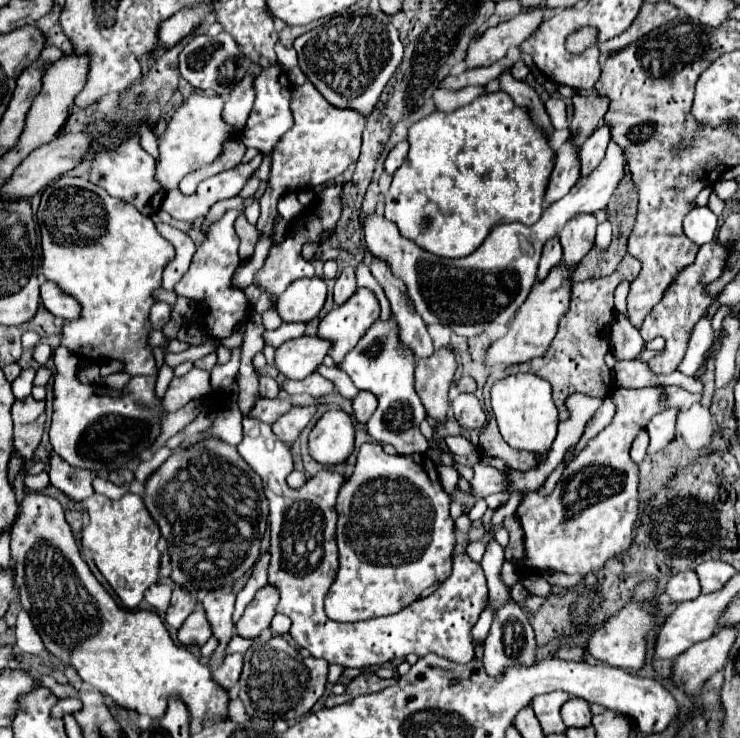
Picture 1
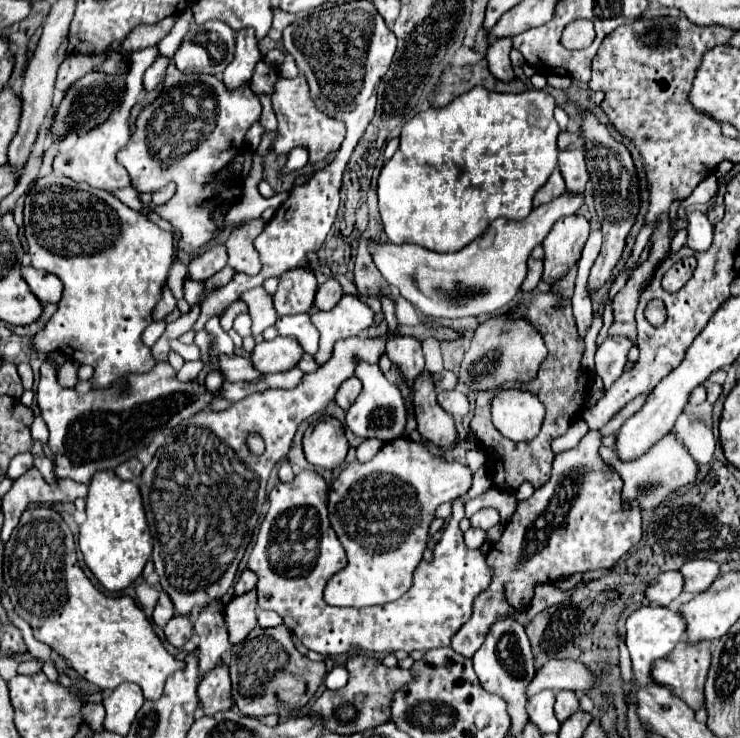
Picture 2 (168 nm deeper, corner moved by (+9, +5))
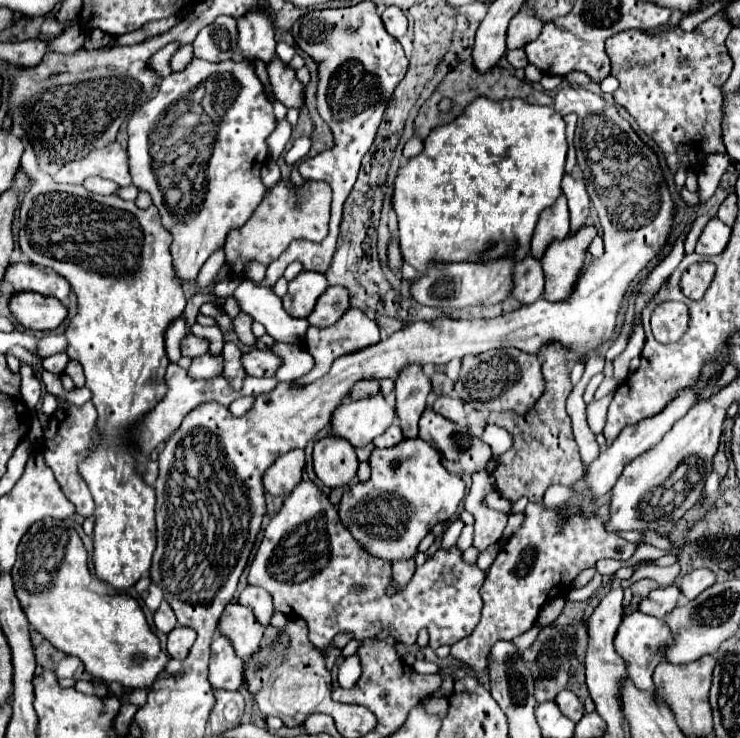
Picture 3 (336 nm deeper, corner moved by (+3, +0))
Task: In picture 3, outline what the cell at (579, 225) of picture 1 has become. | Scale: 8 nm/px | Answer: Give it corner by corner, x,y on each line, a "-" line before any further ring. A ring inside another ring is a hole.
583,225
579,231
569,233
567,239
555,239
547,247
541,263
545,271
545,293
547,301
563,301
571,295
585,263
585,253
591,241
598,235
593,225

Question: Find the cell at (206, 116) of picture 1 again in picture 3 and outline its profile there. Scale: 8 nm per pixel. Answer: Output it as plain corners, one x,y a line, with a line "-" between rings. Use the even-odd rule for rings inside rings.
191,61
187,69
183,69
181,73
171,73
167,79
161,81
157,95
147,101
141,109
137,109
129,121
129,147
127,147
127,155
129,155
129,171
133,177
133,185
139,187
141,191
147,191
153,197
155,207
161,213
161,221
163,227
173,235
173,243
171,243
171,253
173,253
173,263
175,263
175,271
181,283
195,279
199,269
203,267
203,263
207,261
207,257
225,243
227,233
233,227
241,227
247,223
247,219
253,215
253,211
257,209
257,205
263,201
267,189
261,183
259,171
267,161
267,143
265,139
271,135
271,131
275,129
275,115
273,115
273,105
267,101
267,97
263,95
263,85
255,75
255,67
247,61
221,61
221,63
209,63
209,61
-
183,115
195,115
197,123
193,127
173,127
173,123
177,119
181,119

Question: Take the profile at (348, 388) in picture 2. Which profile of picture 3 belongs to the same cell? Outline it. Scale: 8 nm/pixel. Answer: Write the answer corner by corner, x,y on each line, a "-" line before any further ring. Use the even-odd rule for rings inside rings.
359,381
353,385
351,393
349,393
349,399
357,401
357,399
365,399
365,397
371,397
379,393
379,383
377,381

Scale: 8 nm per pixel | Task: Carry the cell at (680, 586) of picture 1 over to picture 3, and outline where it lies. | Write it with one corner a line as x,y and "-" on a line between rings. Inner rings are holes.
677,585
659,587
659,589
651,591
651,593
639,603
639,611
663,619
665,615
669,615
669,613
677,607
679,595
681,595
681,591
679,591

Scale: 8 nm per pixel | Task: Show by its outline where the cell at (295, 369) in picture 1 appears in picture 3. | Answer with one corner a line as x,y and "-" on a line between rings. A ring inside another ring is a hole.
251,349
243,355
243,367
251,377
273,377
275,371
281,367
281,357
271,349

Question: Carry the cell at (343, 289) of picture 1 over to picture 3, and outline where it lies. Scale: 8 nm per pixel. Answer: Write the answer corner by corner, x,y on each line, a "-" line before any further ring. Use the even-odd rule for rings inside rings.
327,287
327,291
319,297
313,313
307,317
309,325
327,327
339,321
339,317
349,309
349,295
345,287

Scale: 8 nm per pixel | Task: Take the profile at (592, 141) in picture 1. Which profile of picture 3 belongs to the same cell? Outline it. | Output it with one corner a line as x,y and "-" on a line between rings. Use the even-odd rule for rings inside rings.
565,173
563,175
563,195
567,197
567,203
569,203
571,231
575,231
585,223
589,215
589,195
587,195
585,181
575,179
571,173

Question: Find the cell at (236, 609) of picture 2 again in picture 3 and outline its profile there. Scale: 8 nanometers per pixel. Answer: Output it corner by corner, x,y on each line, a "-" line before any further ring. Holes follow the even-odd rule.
229,603
219,619
219,631
233,641
237,655
245,659
259,649
265,627
255,619
249,607

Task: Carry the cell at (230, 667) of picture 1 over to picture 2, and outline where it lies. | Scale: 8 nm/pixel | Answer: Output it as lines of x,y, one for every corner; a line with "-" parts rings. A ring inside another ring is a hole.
217,666
213,674
205,674
197,688
199,702
203,706
205,716
213,716
215,712
225,712
231,708
231,680
227,666

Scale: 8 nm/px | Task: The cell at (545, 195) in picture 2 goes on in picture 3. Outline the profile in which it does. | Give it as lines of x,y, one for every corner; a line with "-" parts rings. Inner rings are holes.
561,195
539,217
539,223
537,223
537,227
533,231
533,239
531,239
531,255
541,259
545,247
553,239
563,239
567,233
569,233
569,211
567,211
567,199
563,199
563,195

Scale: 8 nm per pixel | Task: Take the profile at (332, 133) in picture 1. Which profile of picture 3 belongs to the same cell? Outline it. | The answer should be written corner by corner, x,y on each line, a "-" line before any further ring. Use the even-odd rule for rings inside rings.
275,59
267,65
269,81
273,87
275,97
287,107
299,107
299,111
305,107
305,91
299,79
295,77
295,71
289,69
281,59

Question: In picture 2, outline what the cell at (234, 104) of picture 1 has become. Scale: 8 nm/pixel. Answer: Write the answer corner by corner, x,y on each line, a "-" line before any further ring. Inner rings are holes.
243,28
237,32
237,50
233,62
223,72
223,82
233,90
251,80
251,74
261,60
259,42
251,28

